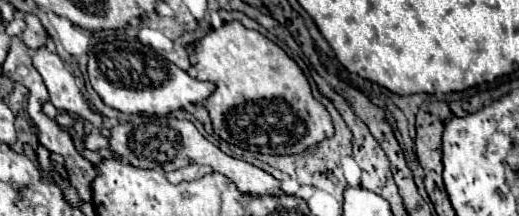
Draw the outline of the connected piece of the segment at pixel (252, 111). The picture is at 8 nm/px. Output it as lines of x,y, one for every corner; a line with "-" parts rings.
232,21
222,29
212,29
204,39
200,39
200,49
196,51
196,79
212,81
216,91
206,101
206,109
210,113
214,133
218,133
224,141
238,145
248,151
268,153
268,155
296,155
308,147
318,145
320,141
334,135
332,117
326,107
314,99
310,83
298,63
290,59
284,49
280,49
274,41
264,37
254,29
246,29
242,23

